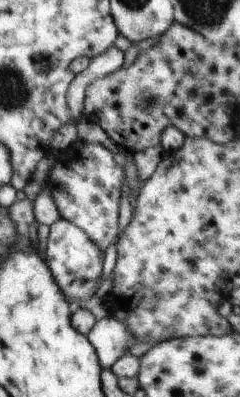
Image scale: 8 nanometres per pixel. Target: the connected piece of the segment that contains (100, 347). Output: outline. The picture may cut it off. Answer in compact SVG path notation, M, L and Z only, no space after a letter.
M118 317L103 318L96 321L96 324L87 334L88 340L94 346L100 366L102 369L111 366L124 354L129 354L128 350L138 344L128 330L124 330L124 322Z

